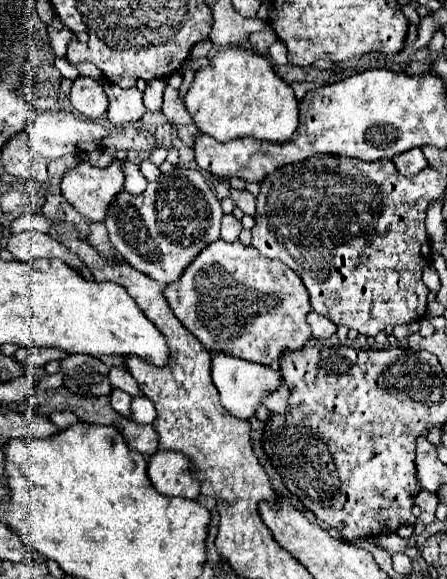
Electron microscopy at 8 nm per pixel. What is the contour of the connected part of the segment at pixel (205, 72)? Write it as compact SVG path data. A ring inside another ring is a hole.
M244 46L220 50L206 68L198 70L184 102L196 128L216 142L228 142L232 138L286 142L298 126L298 100L294 90L274 72L266 56Z

